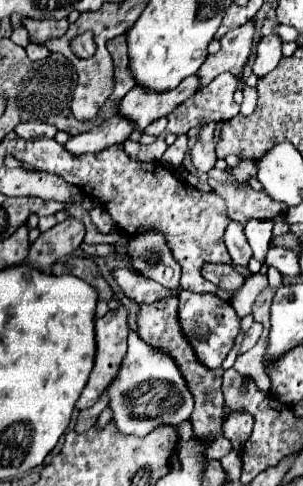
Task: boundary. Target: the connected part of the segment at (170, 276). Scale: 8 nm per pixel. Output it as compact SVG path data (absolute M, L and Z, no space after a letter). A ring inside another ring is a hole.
M147 231L131 237L127 243L127 255L133 269L143 277L153 279L167 289L179 287L181 267L173 259L173 253L161 233Z

